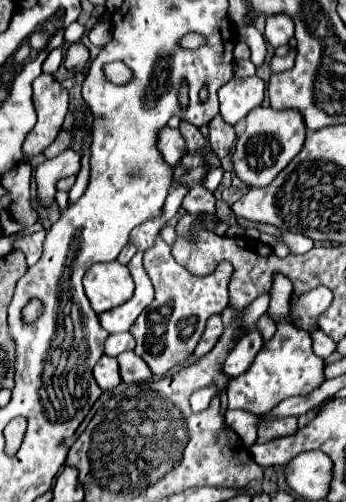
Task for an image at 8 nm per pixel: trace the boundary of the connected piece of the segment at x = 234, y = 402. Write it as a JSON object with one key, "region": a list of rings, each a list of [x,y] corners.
{"region":[[[279,323],[273,339],[265,343],[261,353],[251,363],[251,367],[241,377],[235,377],[229,381],[227,407],[263,415],[287,397],[307,395],[313,389],[317,389],[325,381],[323,369],[325,369],[323,359],[313,355],[313,351],[311,351],[309,331],[305,331],[293,323]]]}

